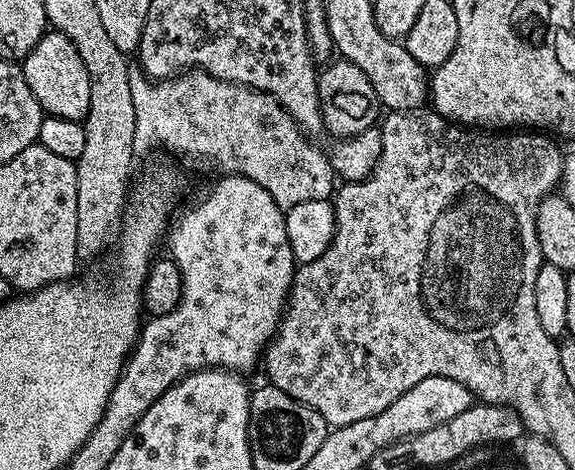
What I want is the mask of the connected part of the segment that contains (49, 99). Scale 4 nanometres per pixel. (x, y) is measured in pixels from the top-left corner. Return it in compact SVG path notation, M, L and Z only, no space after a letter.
M46 32L39 44L35 44L35 48L31 48L31 52L23 59L23 69L27 88L35 92L35 100L39 100L46 115L84 122L91 108L91 80L87 80L87 67L79 52L75 52L75 44L71 44L67 36Z

